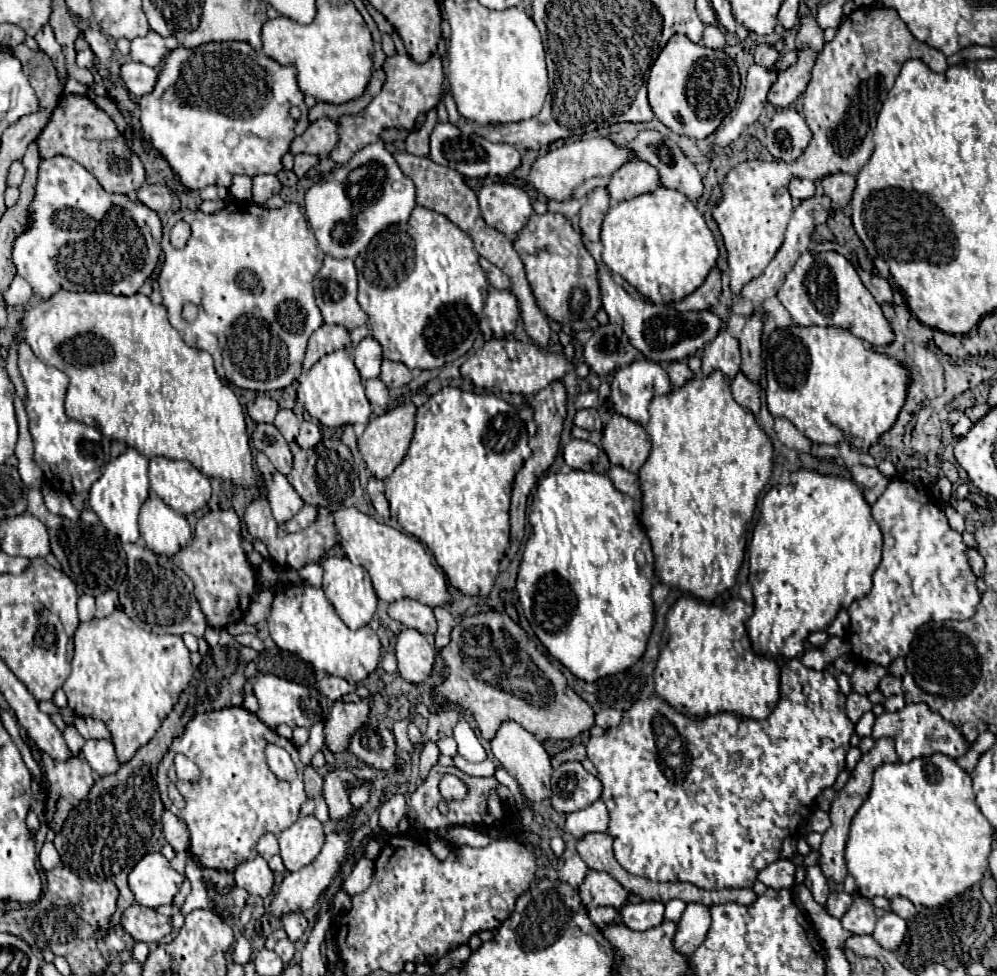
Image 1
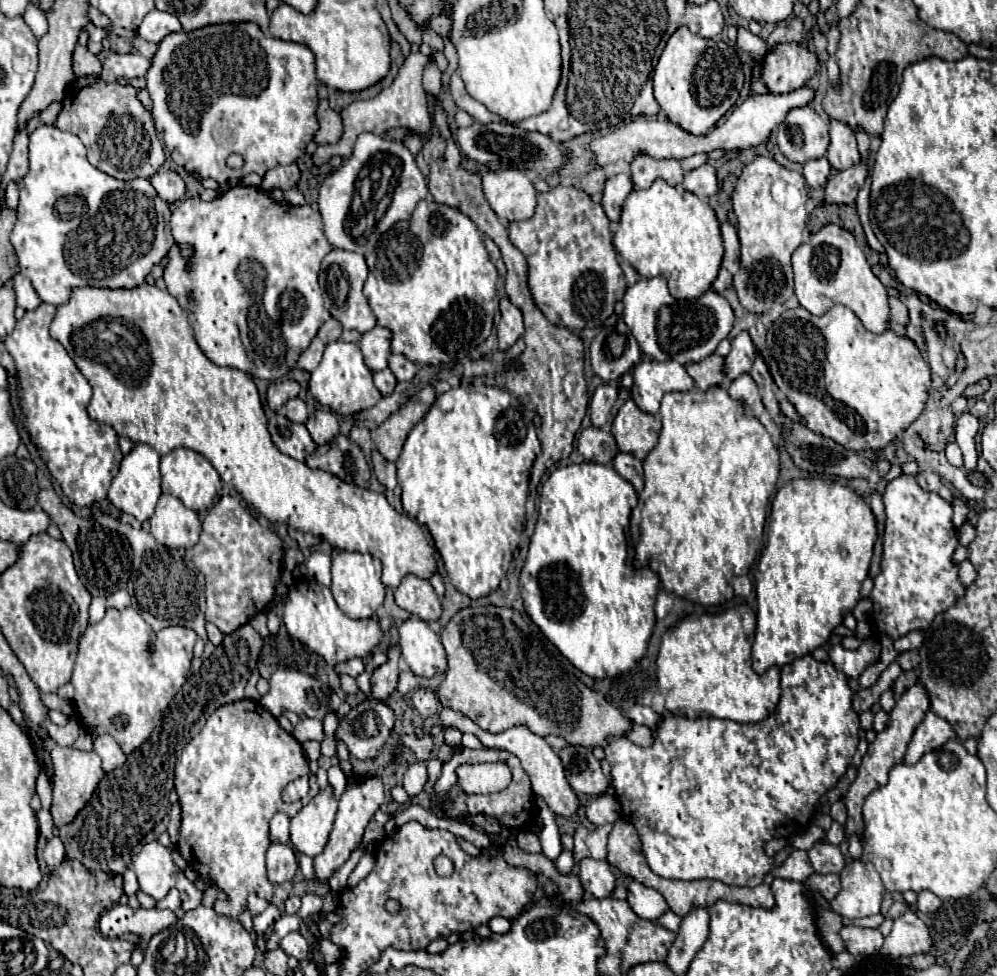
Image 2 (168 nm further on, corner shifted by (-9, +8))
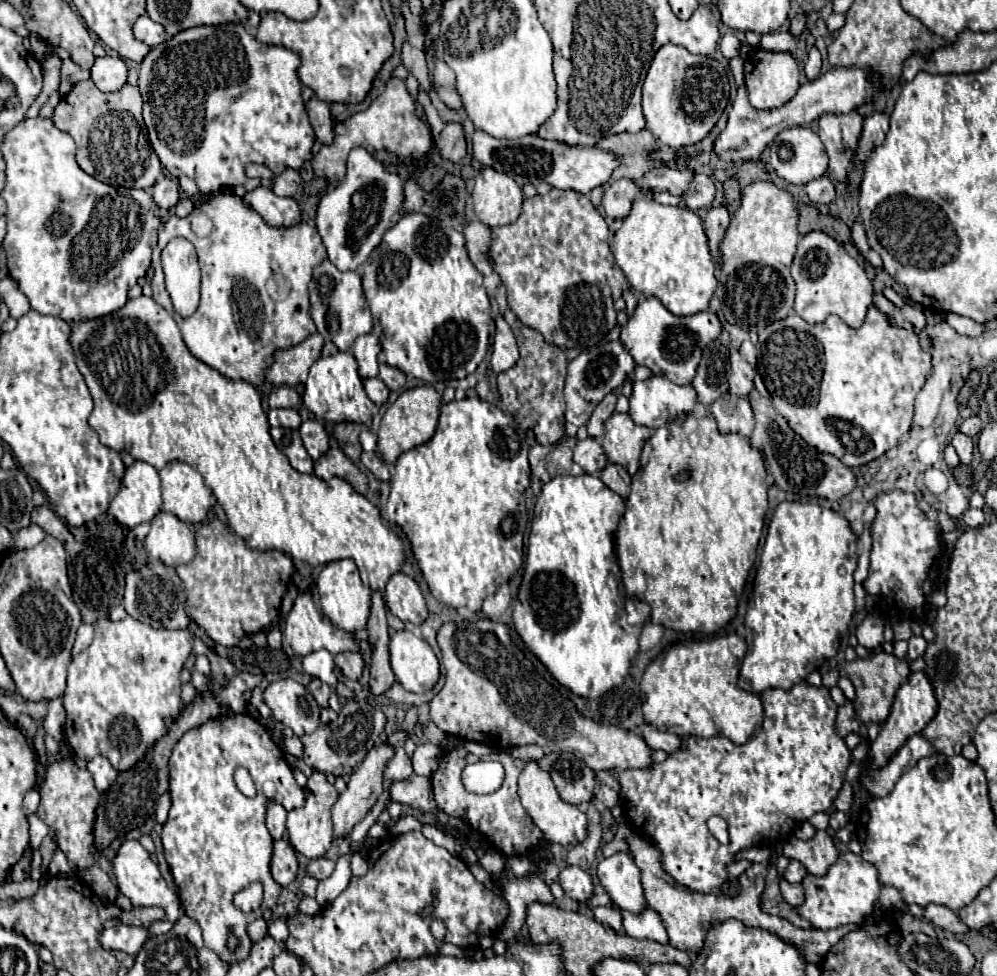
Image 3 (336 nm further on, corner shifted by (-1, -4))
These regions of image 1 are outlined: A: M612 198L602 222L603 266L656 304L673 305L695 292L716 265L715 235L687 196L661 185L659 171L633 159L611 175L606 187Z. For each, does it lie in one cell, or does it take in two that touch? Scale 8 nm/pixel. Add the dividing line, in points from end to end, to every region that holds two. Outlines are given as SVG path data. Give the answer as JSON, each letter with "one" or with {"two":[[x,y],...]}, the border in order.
{"A":{"two":[[661,186],[659,185],[653,191],[635,195],[630,199],[615,200],[613,202]]}}

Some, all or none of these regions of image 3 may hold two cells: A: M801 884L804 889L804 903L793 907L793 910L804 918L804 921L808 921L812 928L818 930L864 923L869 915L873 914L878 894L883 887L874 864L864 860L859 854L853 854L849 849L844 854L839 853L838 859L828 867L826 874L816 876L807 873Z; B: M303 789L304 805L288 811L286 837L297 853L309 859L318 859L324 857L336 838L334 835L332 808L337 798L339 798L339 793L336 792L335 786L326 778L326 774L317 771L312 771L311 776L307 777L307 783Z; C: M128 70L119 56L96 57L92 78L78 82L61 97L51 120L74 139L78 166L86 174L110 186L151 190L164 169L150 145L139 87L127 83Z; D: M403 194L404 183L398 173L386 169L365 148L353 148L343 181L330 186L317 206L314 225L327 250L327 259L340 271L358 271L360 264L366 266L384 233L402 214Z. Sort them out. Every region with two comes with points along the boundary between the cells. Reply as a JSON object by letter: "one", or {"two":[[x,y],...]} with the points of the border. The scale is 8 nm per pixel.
{"A":"one","B":"one","C":{"two":[[91,78],[93,83],[105,92],[115,91],[124,83],[127,83]]},"D":"one"}

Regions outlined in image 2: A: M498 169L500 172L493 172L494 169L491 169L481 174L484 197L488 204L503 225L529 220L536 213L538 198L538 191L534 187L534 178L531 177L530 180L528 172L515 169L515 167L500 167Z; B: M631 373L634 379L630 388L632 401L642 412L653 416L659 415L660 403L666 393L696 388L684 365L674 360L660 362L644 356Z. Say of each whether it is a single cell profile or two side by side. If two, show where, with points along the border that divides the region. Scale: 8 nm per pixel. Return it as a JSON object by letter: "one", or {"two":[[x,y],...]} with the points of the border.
{"A":"one","B":"one"}

